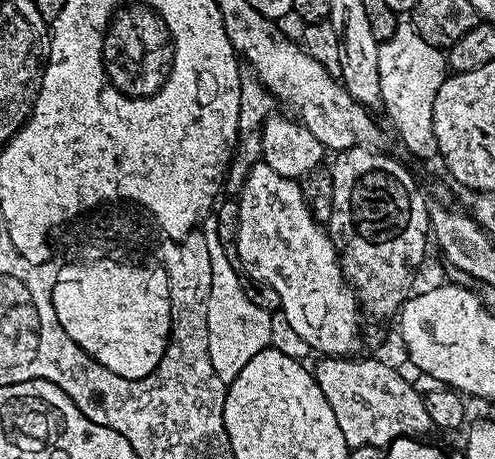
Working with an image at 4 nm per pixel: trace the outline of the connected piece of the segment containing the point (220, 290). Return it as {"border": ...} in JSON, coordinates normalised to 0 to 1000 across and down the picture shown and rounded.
{"border":[[[412,486],[406,503],[422,536],[422,571],[430,588],[430,623],[422,641],[422,780],[430,789],[430,806],[438,806],[438,824],[465,832],[495,806],[495,789],[503,789],[511,771],[527,771],[527,763],[547,749],[549,682],[527,675],[527,667],[499,647],[493,612],[483,612],[485,586],[463,580],[434,486]]]}

